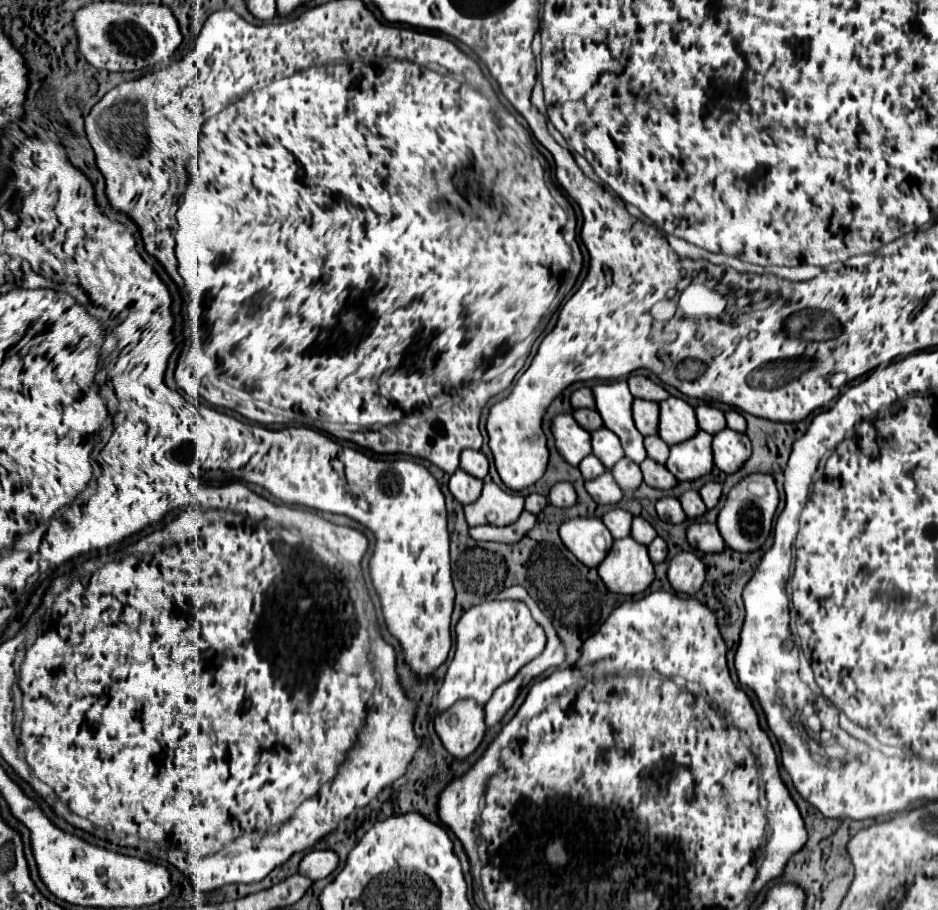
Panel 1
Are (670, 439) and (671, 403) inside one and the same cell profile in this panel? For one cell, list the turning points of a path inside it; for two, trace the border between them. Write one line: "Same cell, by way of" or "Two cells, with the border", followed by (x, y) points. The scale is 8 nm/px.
Same cell, by way of (678, 435), (683, 425)

